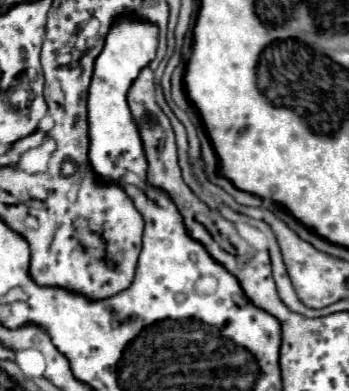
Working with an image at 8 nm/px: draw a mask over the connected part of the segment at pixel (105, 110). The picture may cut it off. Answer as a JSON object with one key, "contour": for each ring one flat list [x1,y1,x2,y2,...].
{"contour":[[122,17,112,25,104,51,96,59,96,73,92,75,92,85,88,89,88,159,96,179,102,183,122,185,122,177,128,171,136,173,138,177,146,177,146,155,126,103,126,93,142,67,146,67,156,57,156,47,156,25,132,17]]}

